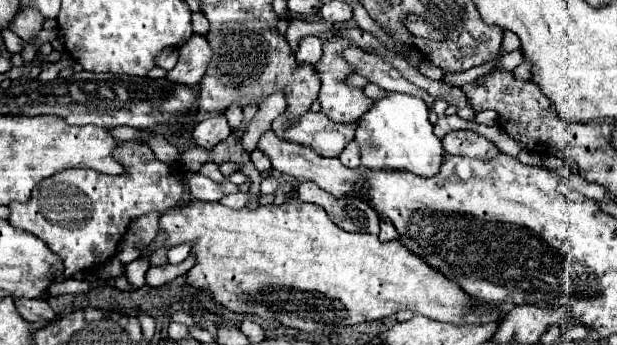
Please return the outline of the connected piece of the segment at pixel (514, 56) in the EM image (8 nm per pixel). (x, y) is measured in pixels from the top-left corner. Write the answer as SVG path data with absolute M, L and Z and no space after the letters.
M513 50L513 52L501 56L497 68L501 68L501 70L515 70L523 60L525 60L525 58L523 58L523 52L521 52L521 50Z

